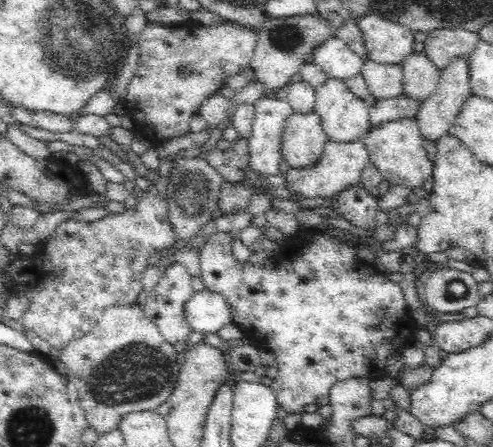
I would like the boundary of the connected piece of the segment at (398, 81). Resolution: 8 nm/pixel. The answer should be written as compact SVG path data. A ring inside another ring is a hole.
M366 58L361 74L377 101L404 94L404 70L401 63L381 64Z

